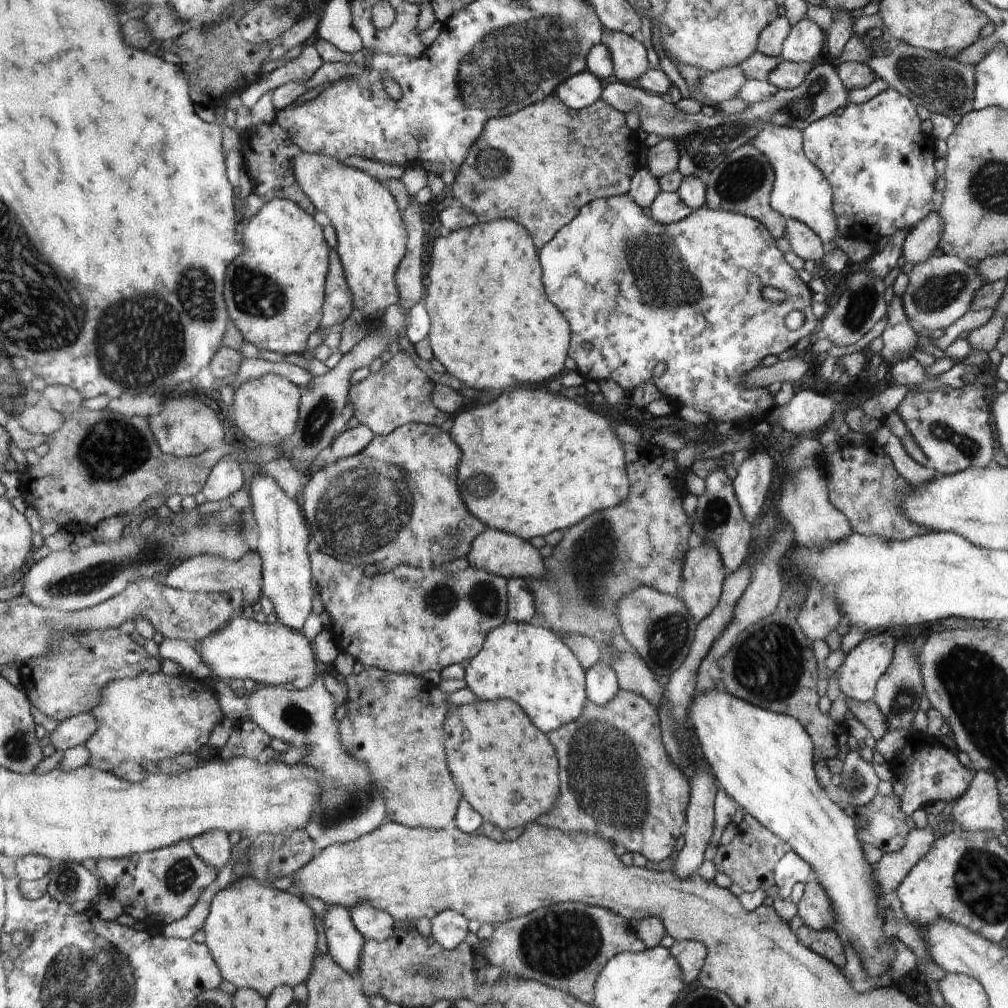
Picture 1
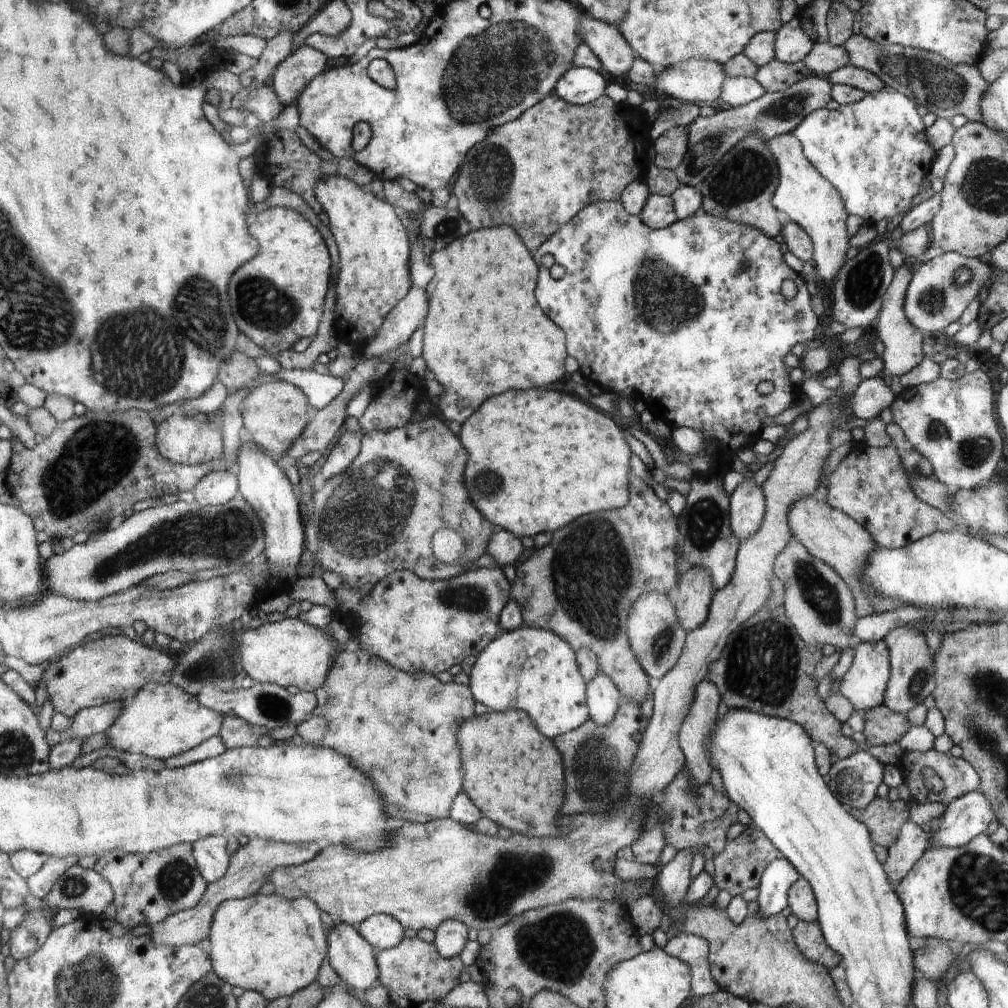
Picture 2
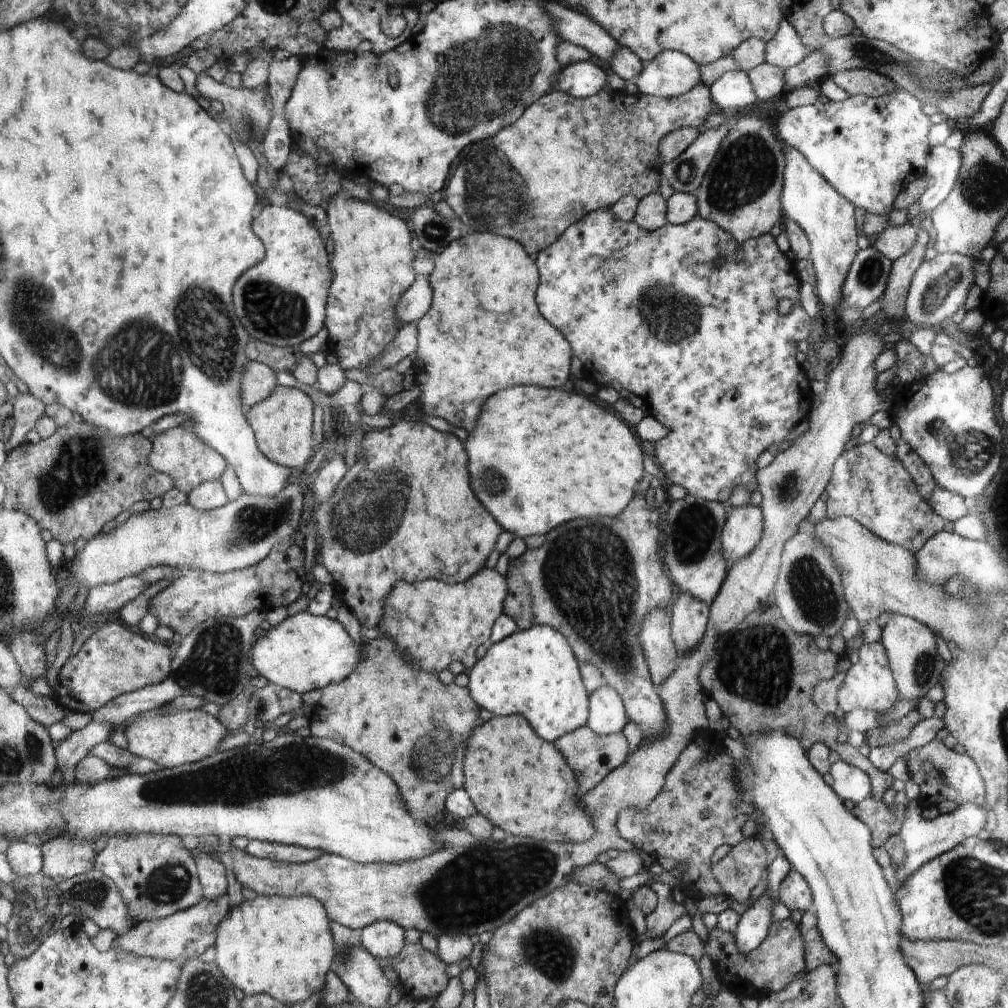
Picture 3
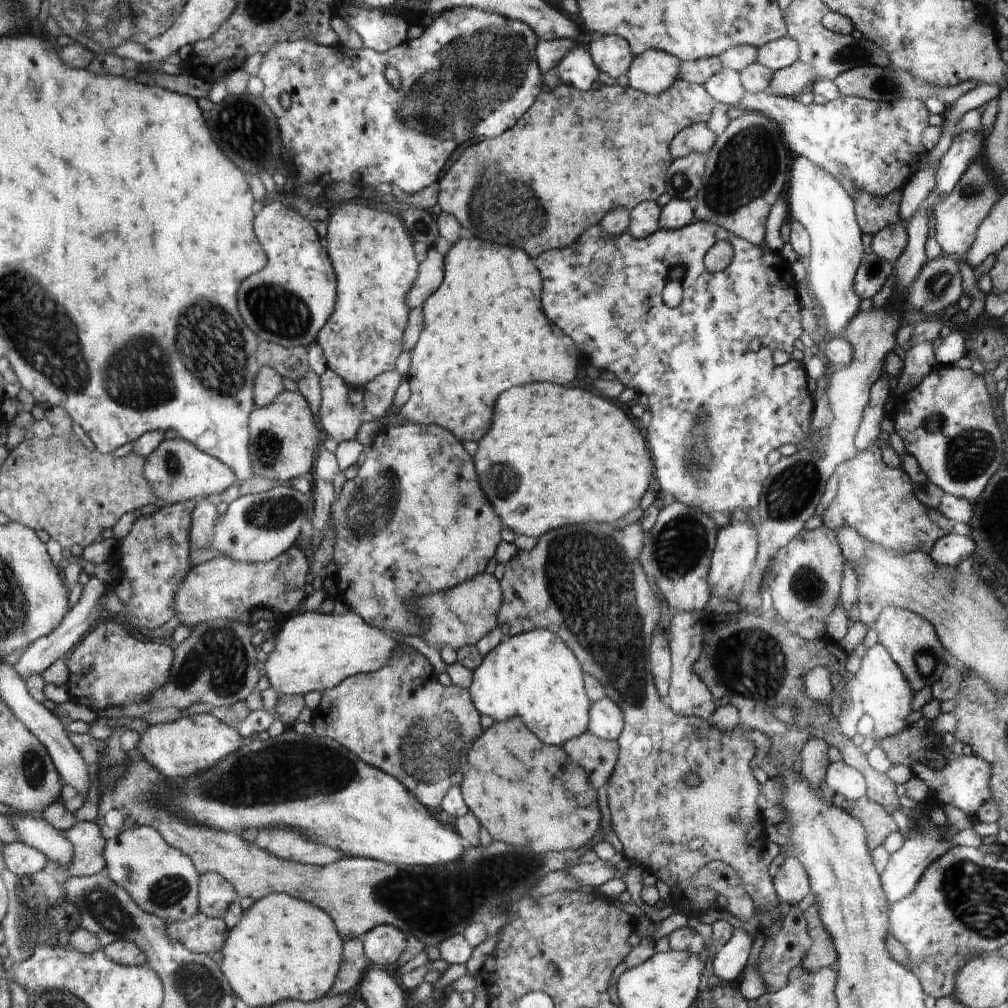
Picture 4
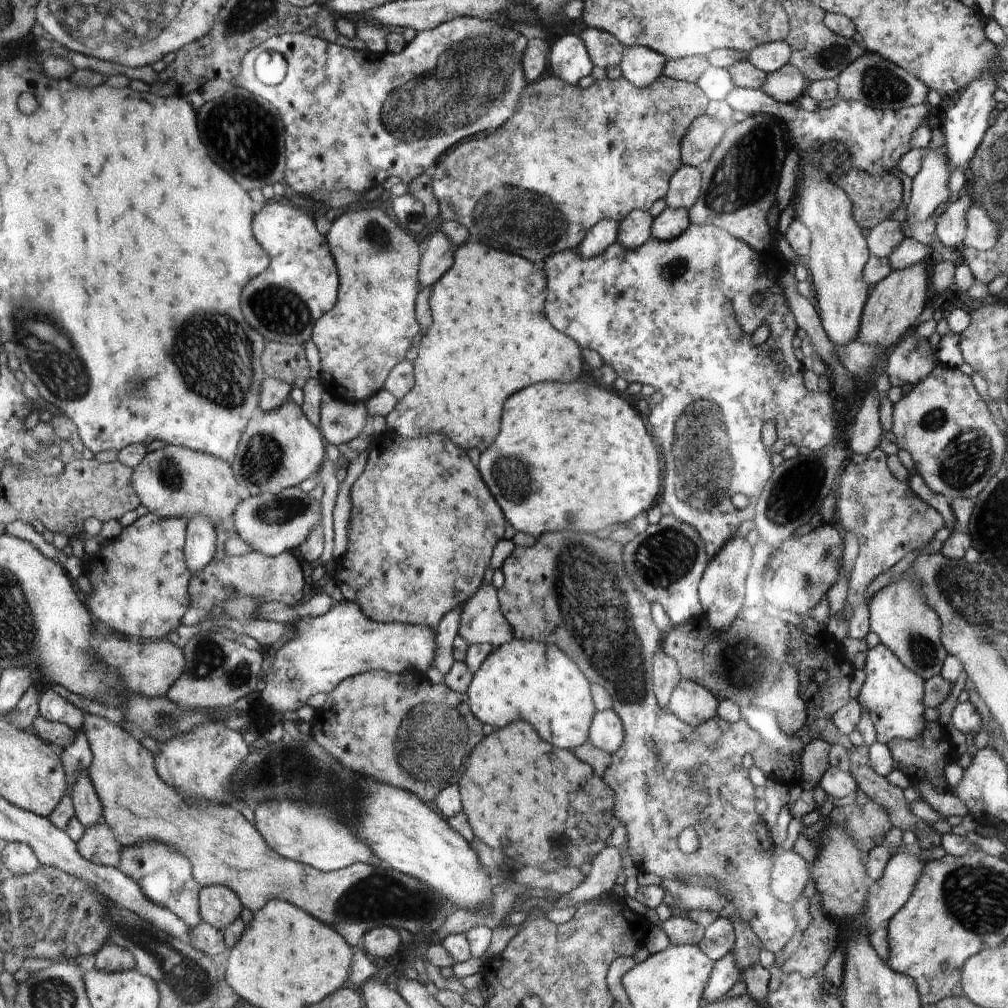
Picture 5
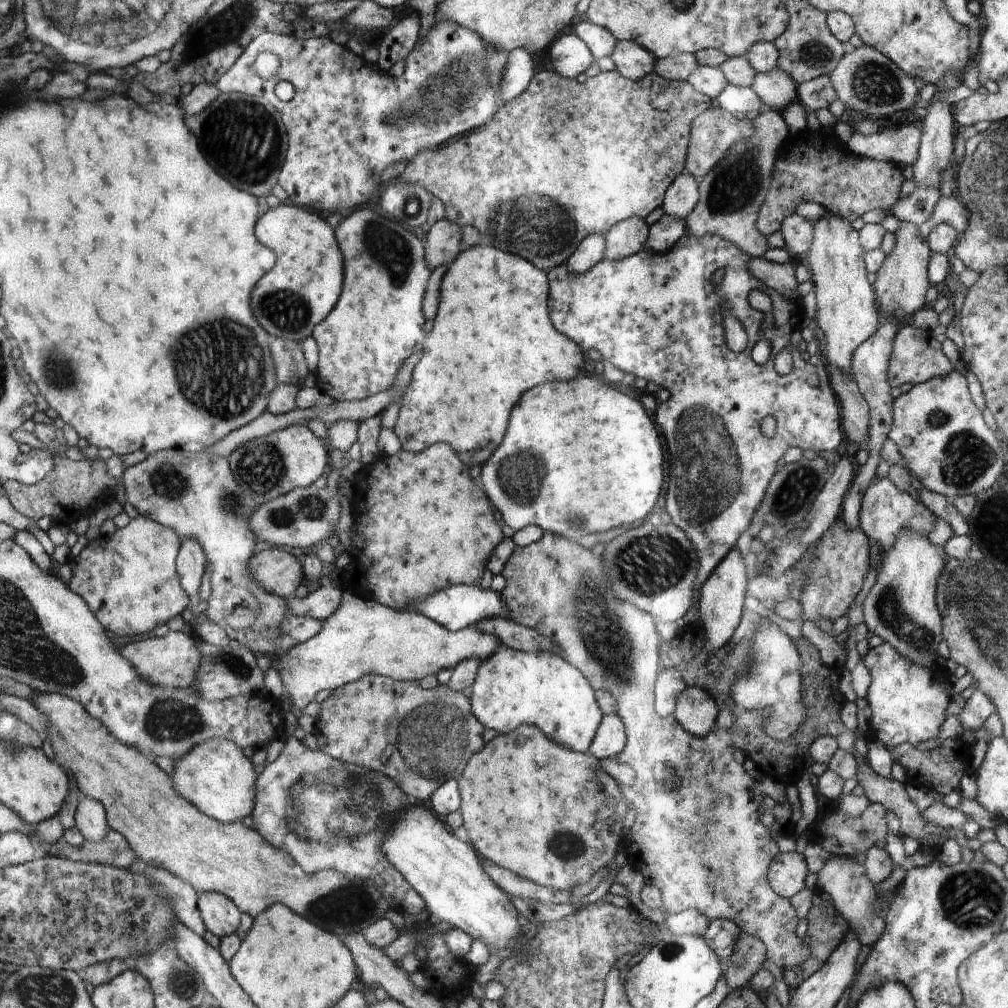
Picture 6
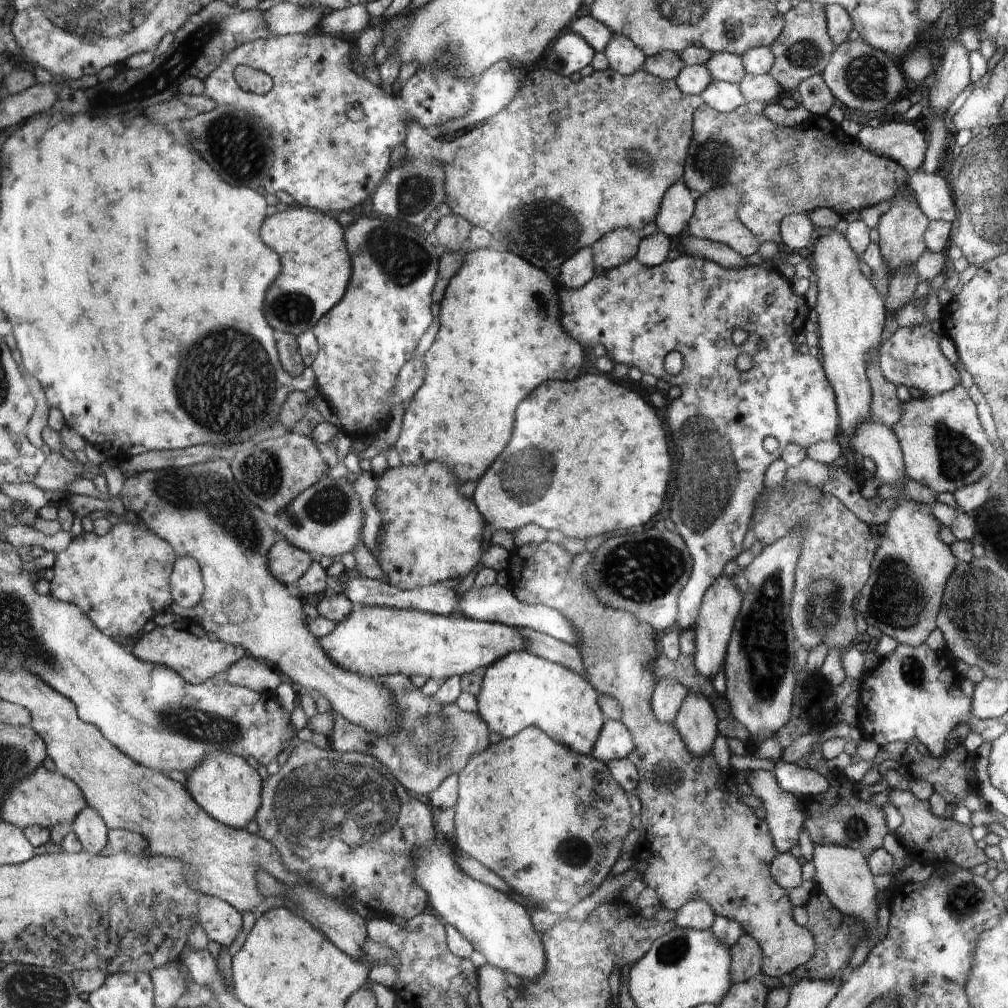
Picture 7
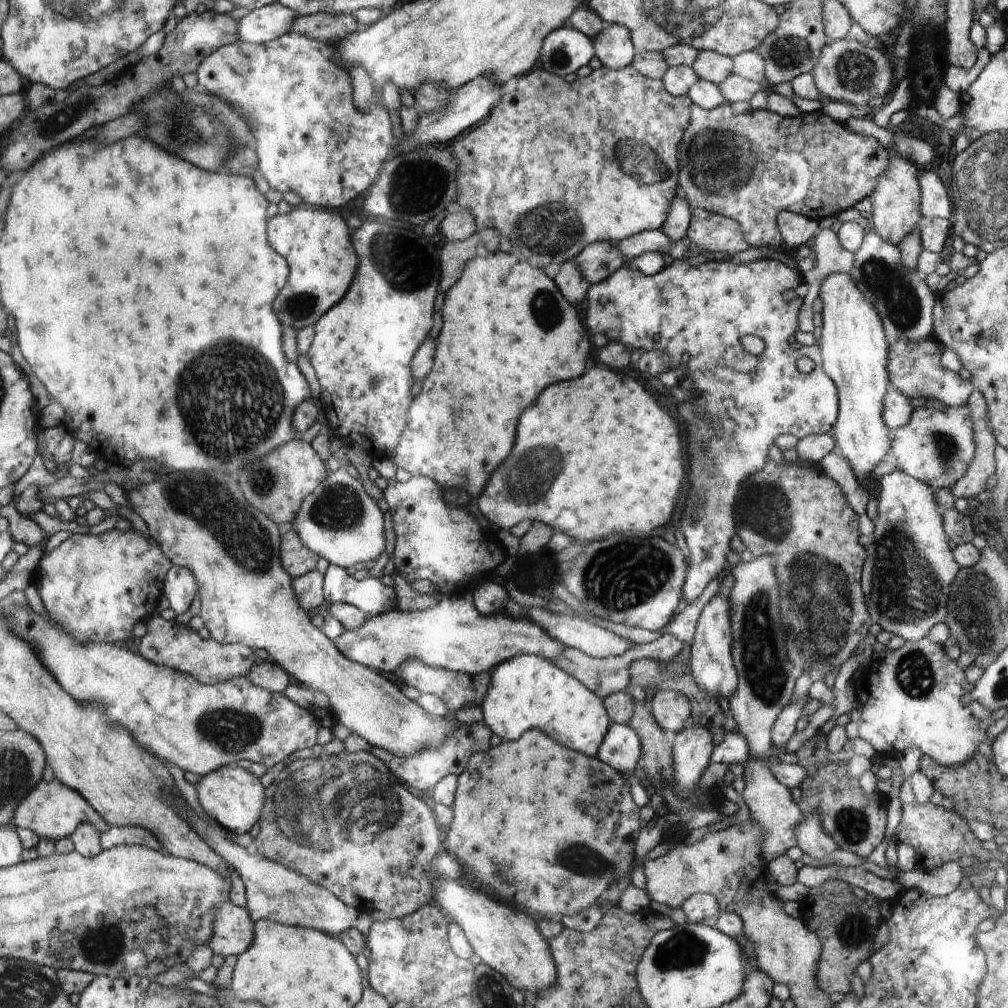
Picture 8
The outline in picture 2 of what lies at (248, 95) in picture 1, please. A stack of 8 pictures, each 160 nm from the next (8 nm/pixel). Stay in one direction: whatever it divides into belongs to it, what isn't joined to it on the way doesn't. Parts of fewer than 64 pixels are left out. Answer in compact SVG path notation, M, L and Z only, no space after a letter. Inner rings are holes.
M301 45L275 68L270 85L280 102L289 105L313 78L324 72L327 64L327 58L319 50Z

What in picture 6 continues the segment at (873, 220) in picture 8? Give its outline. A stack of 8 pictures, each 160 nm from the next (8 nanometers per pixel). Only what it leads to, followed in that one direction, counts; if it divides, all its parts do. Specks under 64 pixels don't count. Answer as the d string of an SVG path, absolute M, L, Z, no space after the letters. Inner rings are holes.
M901 222L900 229L894 233L896 247L886 255L883 265L876 272L873 283L875 305L884 317L898 317L899 320L926 308L925 294L932 285L927 273L932 252L926 241L919 237L917 228L912 223Z

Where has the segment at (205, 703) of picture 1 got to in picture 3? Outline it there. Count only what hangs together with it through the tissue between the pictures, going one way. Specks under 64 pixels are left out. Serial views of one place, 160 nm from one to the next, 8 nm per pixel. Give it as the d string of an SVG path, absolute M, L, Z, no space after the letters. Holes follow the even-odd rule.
M154 709L142 713L127 724L127 749L138 758L157 762L164 769L192 764L216 752L218 743L228 734L222 723L202 709Z

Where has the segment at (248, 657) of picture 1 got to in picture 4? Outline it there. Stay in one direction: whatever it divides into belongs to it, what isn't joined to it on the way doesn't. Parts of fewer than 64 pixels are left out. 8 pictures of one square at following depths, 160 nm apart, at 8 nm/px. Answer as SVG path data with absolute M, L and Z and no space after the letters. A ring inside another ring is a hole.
M350 610L345 614L299 611L291 615L275 638L274 650L265 656L265 676L279 696L324 692L341 685L346 678L384 668L397 652L399 643L387 631L369 626Z

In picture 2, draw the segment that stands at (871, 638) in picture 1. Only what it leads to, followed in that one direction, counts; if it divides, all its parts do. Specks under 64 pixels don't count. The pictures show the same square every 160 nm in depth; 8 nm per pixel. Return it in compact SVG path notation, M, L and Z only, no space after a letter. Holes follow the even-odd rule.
M885 640L858 641L852 665L841 679L839 693L852 703L855 710L867 711L883 703L890 673L889 650Z

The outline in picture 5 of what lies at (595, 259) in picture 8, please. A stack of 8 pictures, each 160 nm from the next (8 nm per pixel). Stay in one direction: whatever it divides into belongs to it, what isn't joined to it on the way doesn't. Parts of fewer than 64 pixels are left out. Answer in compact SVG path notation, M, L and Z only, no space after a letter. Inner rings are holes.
M632 209L620 222L617 242L625 249L642 246L652 234L653 216L649 211Z

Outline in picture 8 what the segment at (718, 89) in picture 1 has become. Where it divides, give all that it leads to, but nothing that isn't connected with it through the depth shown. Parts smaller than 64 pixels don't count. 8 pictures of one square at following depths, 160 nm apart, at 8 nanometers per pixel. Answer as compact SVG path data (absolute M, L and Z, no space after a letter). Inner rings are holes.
M616 23L603 24L598 36L591 39L597 56L603 66L618 70L631 64L635 57L635 48L630 31Z

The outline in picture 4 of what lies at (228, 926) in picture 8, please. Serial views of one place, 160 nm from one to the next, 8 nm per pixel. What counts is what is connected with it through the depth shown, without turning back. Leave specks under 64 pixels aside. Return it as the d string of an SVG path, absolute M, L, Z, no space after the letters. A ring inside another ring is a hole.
M216 872L200 874L200 910L208 918L223 918L234 902L240 903L233 884Z

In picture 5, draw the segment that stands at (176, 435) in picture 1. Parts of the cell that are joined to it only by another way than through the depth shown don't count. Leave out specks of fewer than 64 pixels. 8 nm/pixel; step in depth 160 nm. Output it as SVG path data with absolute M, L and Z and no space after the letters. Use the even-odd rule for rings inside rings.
M167 445L165 448L146 453L142 462L132 468L133 486L141 504L150 513L160 517L186 517L205 514L215 524L222 525L229 536L235 536L233 514L240 498L236 493L236 480L230 464L214 458L211 454L195 451L183 446Z

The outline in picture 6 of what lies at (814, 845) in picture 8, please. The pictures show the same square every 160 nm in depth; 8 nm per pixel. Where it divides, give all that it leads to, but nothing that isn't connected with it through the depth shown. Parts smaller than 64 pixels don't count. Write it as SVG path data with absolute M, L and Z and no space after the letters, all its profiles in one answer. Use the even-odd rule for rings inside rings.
M834 856L818 873L817 888L831 896L836 910L849 922L850 928L859 936L862 945L874 946L886 930L885 920L876 912L878 889L869 881L865 868L850 856Z

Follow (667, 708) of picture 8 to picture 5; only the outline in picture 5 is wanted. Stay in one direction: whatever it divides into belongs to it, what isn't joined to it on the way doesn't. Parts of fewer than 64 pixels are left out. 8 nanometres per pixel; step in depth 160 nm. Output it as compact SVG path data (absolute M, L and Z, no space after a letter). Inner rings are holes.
M660 648L653 654L651 677L657 703L666 709L671 694L682 676L679 673L677 662Z

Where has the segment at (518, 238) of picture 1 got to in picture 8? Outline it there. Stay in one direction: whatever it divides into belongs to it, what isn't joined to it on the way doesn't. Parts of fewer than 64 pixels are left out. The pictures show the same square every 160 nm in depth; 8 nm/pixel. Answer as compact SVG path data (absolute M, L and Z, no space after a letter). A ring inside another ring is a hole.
M514 252L490 253L486 257L476 255L466 261L463 270L464 274L460 276L460 280L450 290L446 291L446 302L444 302L444 308L442 308L444 326L442 326L438 342L436 342L438 346L436 346L436 354L434 354L434 366L432 366L430 376L422 384L422 392L410 401L408 424L405 426L405 432L402 434L400 444L397 446L397 453L393 454L392 458L398 468L403 468L412 477L430 477L442 484L442 488L446 486L446 488L464 490L460 494L469 495L468 511L478 520L486 540L496 540L494 544L498 544L500 550L504 552L504 560L502 562L511 556L517 555L519 537L514 536L508 528L502 528L502 526L490 522L478 508L478 496L486 494L484 491L490 486L490 478L494 478L494 470L498 470L498 466L502 466L502 460L512 450L512 444L514 444L514 438L516 438L516 426L518 426L518 418L520 418L522 410L528 408L530 404L534 404L538 394L548 384L554 384L554 382L560 382L560 380L572 380L572 378L582 376L584 370L586 370L586 356L588 356L590 346L593 344L592 335L578 319L575 306L564 298L555 280L548 277L540 267L528 264L528 261L525 260L516 260L516 258L517 255Z

